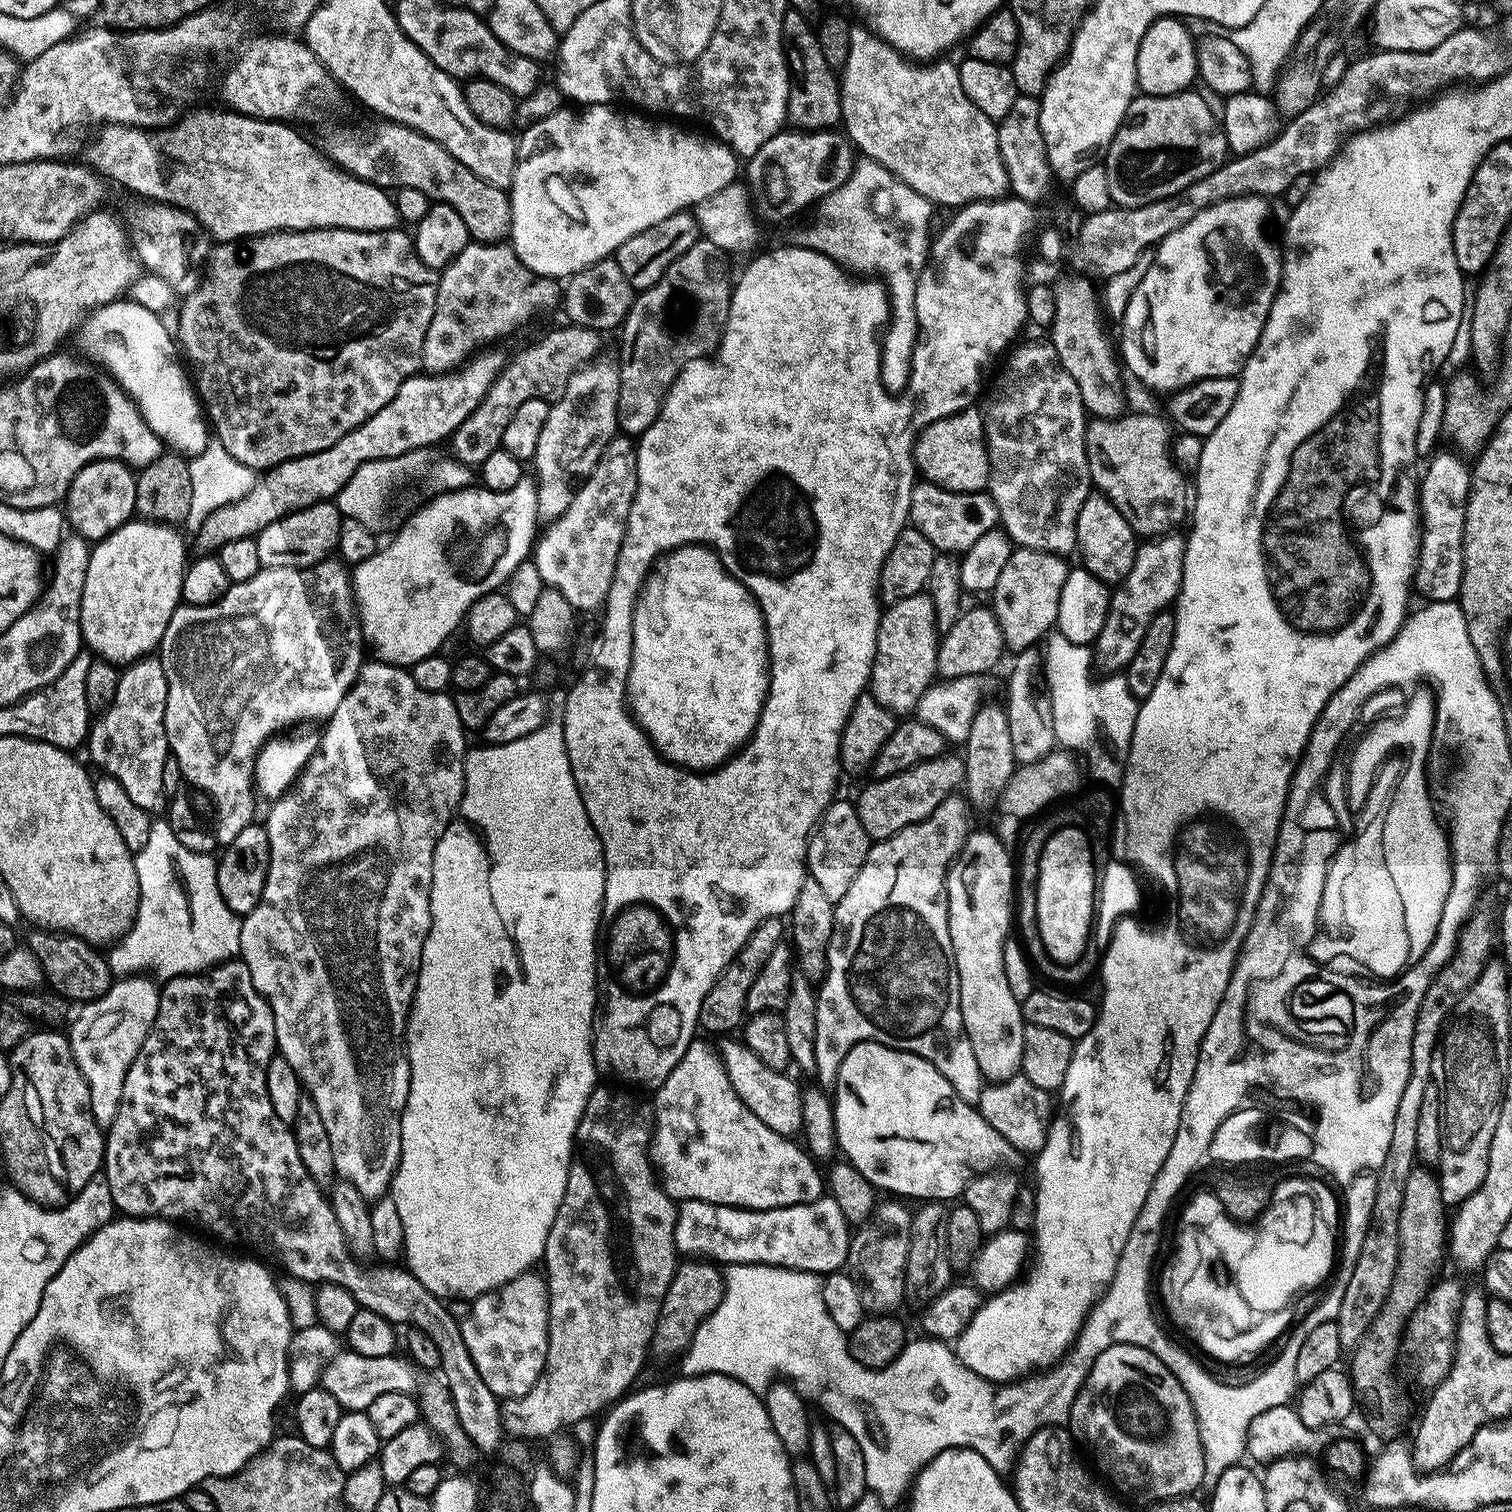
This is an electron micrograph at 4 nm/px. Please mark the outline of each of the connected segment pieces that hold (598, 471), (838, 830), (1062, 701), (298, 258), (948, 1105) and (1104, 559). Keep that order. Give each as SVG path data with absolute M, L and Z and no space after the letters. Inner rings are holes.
M623 434L613 436L606 446L598 466L589 474L587 480L576 489L570 506L547 525L548 530L539 535L534 544L534 559L538 566L538 574L542 574L545 585L557 588L570 602L577 613L592 612L603 605L606 594L610 590L610 582L614 574L614 566L618 562L618 550L622 546L622 538L626 530L626 522L630 514L632 499L636 493L636 444L633 437Z
M833 799L828 808L820 815L820 820L812 829L808 838L807 875L826 893L826 898L833 902L842 898L846 890L850 890L850 882L858 878L858 870L868 861L868 851L873 841L866 834L866 826L862 826L862 818L858 818L855 803L851 799Z
M1052 634L1047 637L1046 645L1043 649L1043 673L1046 675L1046 694L1048 690L1048 696L1052 699L1052 714L1050 712L1050 723L1053 728L1053 734L1055 736L1055 743L1063 746L1065 749L1073 750L1075 753L1081 754L1085 752L1088 755L1088 764L1092 767L1092 776L1096 780L1101 780L1104 784L1113 784L1113 786L1119 785L1124 779L1124 768L1128 764L1128 751L1130 750L1130 742L1132 741L1132 735L1134 734L1134 722L1136 721L1136 713L1138 711L1138 701L1135 696L1132 695L1130 686L1126 682L1126 678L1123 674L1108 674L1103 677L1104 681L1101 684L1095 684L1094 681L1088 677L1088 667L1091 669L1094 664L1094 652L1087 644L1072 644L1065 636L1059 634Z
M311 228L305 232L281 230L278 232L266 232L259 236L249 236L239 242L220 242L211 249L210 255L206 260L208 269L204 272L204 281L185 298L184 305L180 308L180 321L177 322L176 328L174 324L174 332L178 337L179 347L182 349L186 360L186 355L188 355L189 361L187 360L187 363L190 365L190 372L194 377L194 387L200 397L200 402L207 419L210 421L210 428L214 433L215 439L220 441L222 446L230 452L231 457L236 458L242 465L255 470L267 470L269 468L276 468L287 460L302 458L310 454L318 454L318 450L326 450L330 446L334 446L334 442L338 442L338 438L350 434L350 430L362 426L362 422L366 422L366 418L378 414L378 410L382 410L382 406L386 406L386 402L390 402L394 398L394 394L398 394L402 382L406 382L409 378L417 375L417 373L421 371L422 365L420 359L422 358L422 342L426 342L426 330L430 330L430 318L434 318L436 291L440 285L440 278L437 269L426 266L426 262L422 262L422 258L418 258L413 237L409 235L409 233L407 236L406 233L400 231L401 230L397 230L396 228L386 228L381 232L359 232L358 230L346 230L345 228ZM316 342L324 342L324 344L322 344L324 348L330 346L330 342L336 342L336 346L338 346L338 342L340 342L340 344L342 344L342 352L340 352L340 356L338 356L334 362L330 362L330 364L328 364L328 362L320 362L320 364L314 362L314 364L308 364L310 368L302 368L302 362L300 362L300 360L306 360L306 358L310 360L310 356L314 358L312 352L314 352L314 344L316 344Z
M869 1040L854 1045L838 1070L834 1118L836 1142L842 1156L844 1152L843 1159L855 1166L858 1174L872 1183L873 1189L893 1192L896 1198L909 1196L915 1202L955 1201L963 1197L964 1187L975 1176L999 1169L1000 1160L1018 1156L1016 1148L982 1118L979 1107L962 1102L962 1098L954 1094L954 1086L950 1086L930 1062Z
M1093 494L1082 502L1082 510L1078 510L1078 526L1076 527L1076 546L1081 556L1082 567L1094 574L1109 586L1119 586L1130 574L1130 566L1134 566L1138 537L1130 522L1122 518L1120 511L1105 496Z

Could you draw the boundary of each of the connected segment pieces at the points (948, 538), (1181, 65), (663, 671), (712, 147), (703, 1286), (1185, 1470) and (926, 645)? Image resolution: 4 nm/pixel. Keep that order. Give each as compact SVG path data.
M918 482L910 494L910 510L908 519L911 527L917 528L933 543L937 553L963 554L968 548L974 546L984 534L995 529L1000 524L1000 515L996 503L992 501L987 491L982 492L951 492L939 488L937 484Z
M1162 16L1142 34L1142 42L1136 55L1136 87L1146 96L1169 96L1187 92L1197 83L1196 46L1183 19Z
M686 544L683 548L673 548L665 552L652 566L640 595L636 598L634 622L632 623L632 665L628 675L626 704L632 713L632 719L640 725L645 734L664 759L689 770L711 770L720 767L725 760L731 760L752 738L764 700L768 696L768 627L764 625L764 616L760 613L760 603L749 592L748 587L735 580L724 568L719 556L711 548L702 544Z
M611 103L569 107L572 106L564 106L549 117L529 123L518 136L520 157L512 171L510 187L510 247L539 276L567 278L594 262L609 259L626 238L642 234L642 230L675 212L695 209L698 202L708 200L710 194L718 194L718 190L737 179L738 157L719 138L687 132L676 122L663 124L660 121L663 119L636 110L615 112Z
M692 1258L677 1267L674 1278L670 1282L670 1290L666 1290L666 1298L662 1298L662 1310L656 1319L656 1329L652 1335L651 1351L660 1356L679 1357L692 1344L696 1327L719 1306L724 1297L724 1278L721 1269L715 1263L705 1262L700 1258Z
M1114 1342L1098 1354L1070 1410L1067 1427L1075 1443L1092 1455L1095 1471L1100 1471L1109 1480L1107 1483L1121 1492L1121 1497L1145 1502L1168 1500L1195 1493L1195 1488L1204 1484L1204 1447L1190 1398L1186 1390L1182 1390L1178 1378L1142 1346Z
M927 594L904 597L896 603L889 603L883 609L876 635L876 657L872 663L870 695L893 714L915 713L917 702L925 690L932 687L938 676L937 647L935 610Z

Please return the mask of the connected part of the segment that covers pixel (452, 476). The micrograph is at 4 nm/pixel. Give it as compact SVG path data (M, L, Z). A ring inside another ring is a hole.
M418 447L414 451L388 459L375 459L374 462L363 463L350 476L350 481L334 498L341 517L358 520L373 532L381 532L390 524L390 502L394 494L418 486L426 498L444 492L456 492L469 487L474 480L474 470L456 457L440 456L434 448Z

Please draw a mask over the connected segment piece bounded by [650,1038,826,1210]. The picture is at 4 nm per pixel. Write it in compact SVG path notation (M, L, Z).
M693 1039L692 1045L686 1050L686 1054L682 1054L678 1066L674 1066L674 1070L670 1070L670 1078L666 1078L666 1082L662 1082L662 1086L655 1089L653 1096L656 1097L650 1100L653 1122L650 1159L658 1177L658 1183L664 1189L665 1194L674 1202L701 1200L711 1204L725 1204L735 1208L757 1208L758 1210L770 1210L782 1206L794 1206L795 1204L809 1204L819 1200L821 1196L825 1195L826 1180L822 1172L816 1169L819 1167L814 1163L812 1157L799 1143L797 1143L798 1145L795 1144L797 1142L795 1139L778 1135L774 1130L770 1130L770 1126L766 1126L766 1122L762 1122L762 1118L754 1118L754 1114L742 1102L742 1098L738 1098L738 1094L734 1094L734 1086L730 1086L730 1078L726 1074L719 1051L713 1045L711 1048L706 1041L700 1039Z

